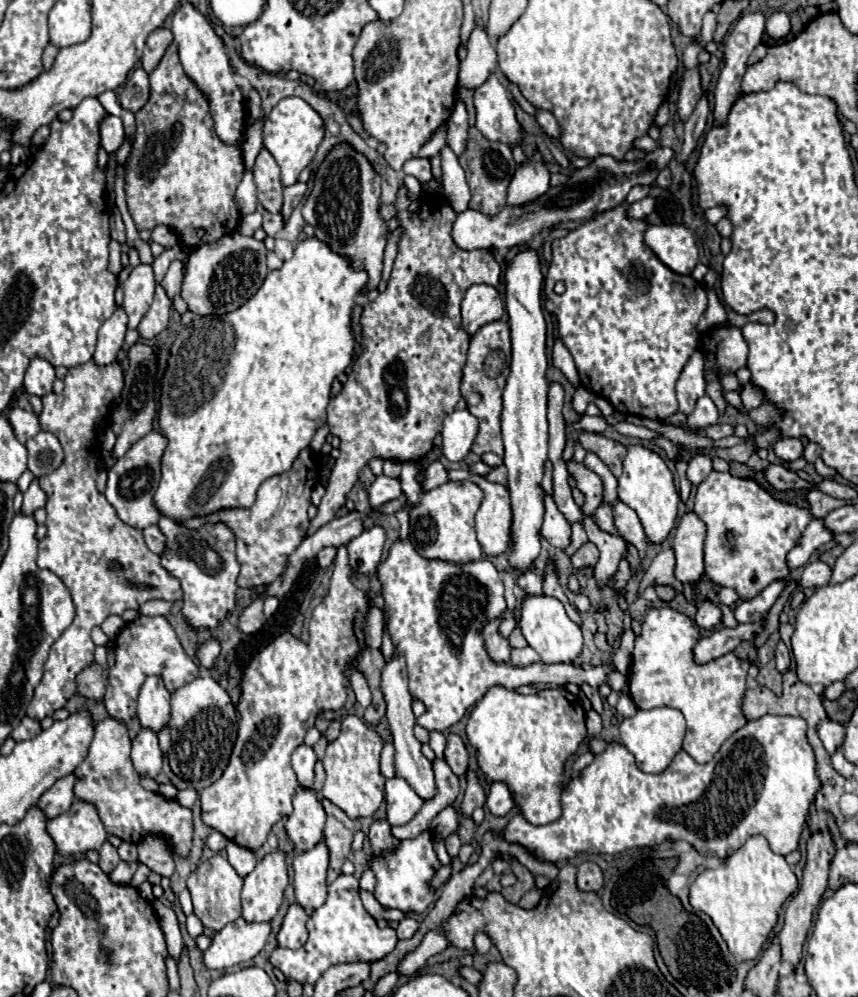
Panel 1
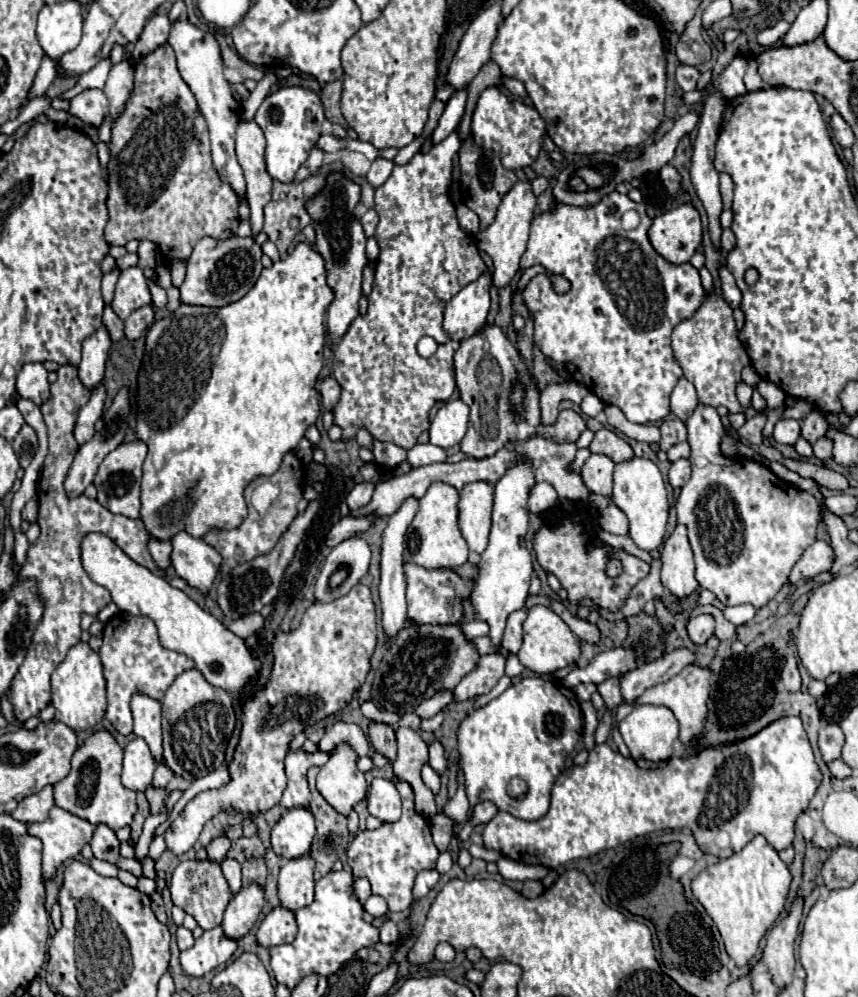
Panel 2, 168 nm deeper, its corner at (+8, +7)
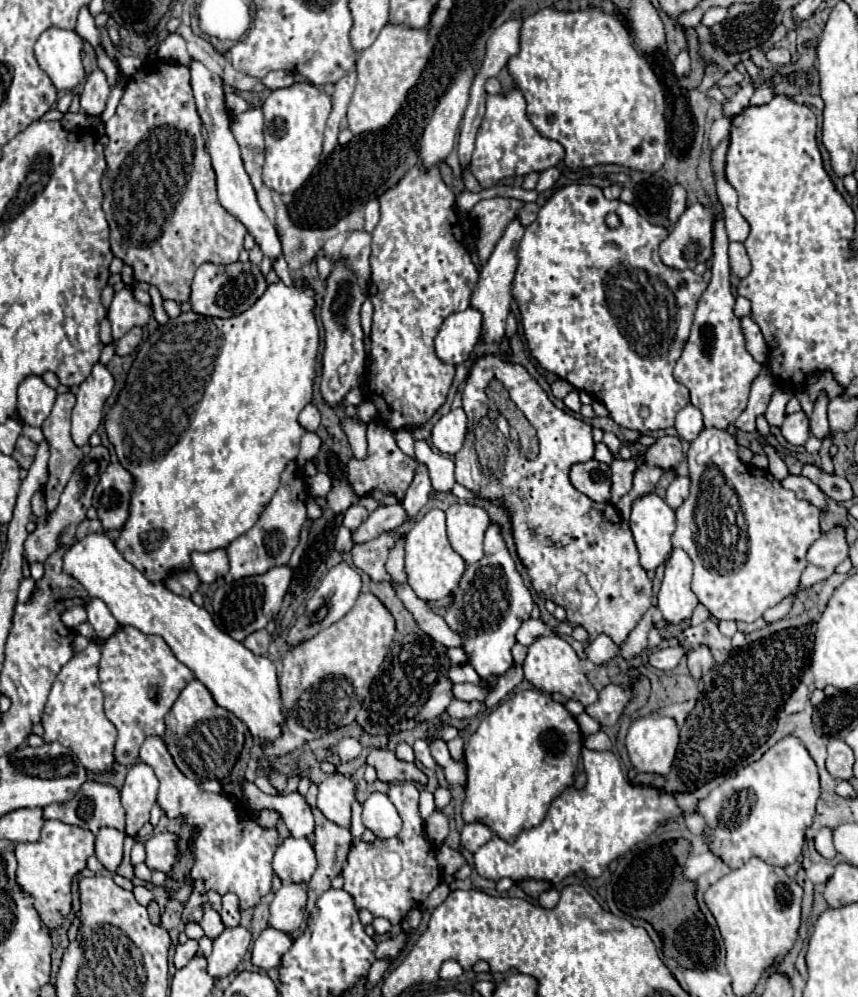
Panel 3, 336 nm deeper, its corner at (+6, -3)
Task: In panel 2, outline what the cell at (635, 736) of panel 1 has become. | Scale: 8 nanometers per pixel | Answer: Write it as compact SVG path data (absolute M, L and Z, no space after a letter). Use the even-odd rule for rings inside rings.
M638 704L620 724L622 738L634 760L668 760L674 740L678 738L678 722L666 706Z

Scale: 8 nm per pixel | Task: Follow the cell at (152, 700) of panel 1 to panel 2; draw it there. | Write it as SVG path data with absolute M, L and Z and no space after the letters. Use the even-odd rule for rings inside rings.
M136 694L132 698L134 714L134 736L144 738L154 760L164 762L162 756L162 728L160 728L160 702L148 698L146 694Z

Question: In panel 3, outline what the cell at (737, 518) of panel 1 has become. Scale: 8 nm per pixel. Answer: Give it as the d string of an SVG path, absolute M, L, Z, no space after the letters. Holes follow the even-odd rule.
M704 428L696 440L690 442L688 448L688 468L690 468L690 496L684 500L684 504L680 508L676 508L676 530L672 536L672 544L676 548L682 548L690 560L694 562L694 580L692 580L692 592L698 596L698 600L710 610L712 616L716 616L718 620L742 620L742 622L756 622L758 618L762 618L762 614L772 608L774 604L778 604L784 596L792 594L798 586L800 574L806 568L806 550L820 538L820 512L818 508L814 508L810 502L806 500L798 500L794 496L794 492L782 488L782 484L770 474L764 472L760 468L754 466L746 466L744 462L740 462L738 458L738 450L736 450L736 440L726 432L726 430L718 430L718 428Z

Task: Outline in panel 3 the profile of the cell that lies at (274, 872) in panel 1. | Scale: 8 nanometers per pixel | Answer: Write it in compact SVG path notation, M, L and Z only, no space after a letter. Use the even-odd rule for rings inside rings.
M240 924L234 928L226 928L216 940L214 950L208 956L208 972L214 978L222 978L236 970L238 962L244 958L248 944L252 940L252 932L248 928L242 928Z

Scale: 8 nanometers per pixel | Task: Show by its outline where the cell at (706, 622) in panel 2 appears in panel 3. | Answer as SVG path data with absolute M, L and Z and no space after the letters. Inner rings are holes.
M696 646L688 654L688 668L696 680L702 678L712 668L712 664L714 664L714 660L712 660L712 652L708 646Z

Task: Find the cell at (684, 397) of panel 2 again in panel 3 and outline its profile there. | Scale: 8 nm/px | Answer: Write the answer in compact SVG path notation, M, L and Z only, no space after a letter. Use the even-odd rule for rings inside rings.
M688 404L688 406L684 406L678 412L678 416L676 416L676 430L678 430L678 436L682 440L692 442L702 428L704 428L702 412L694 404Z

